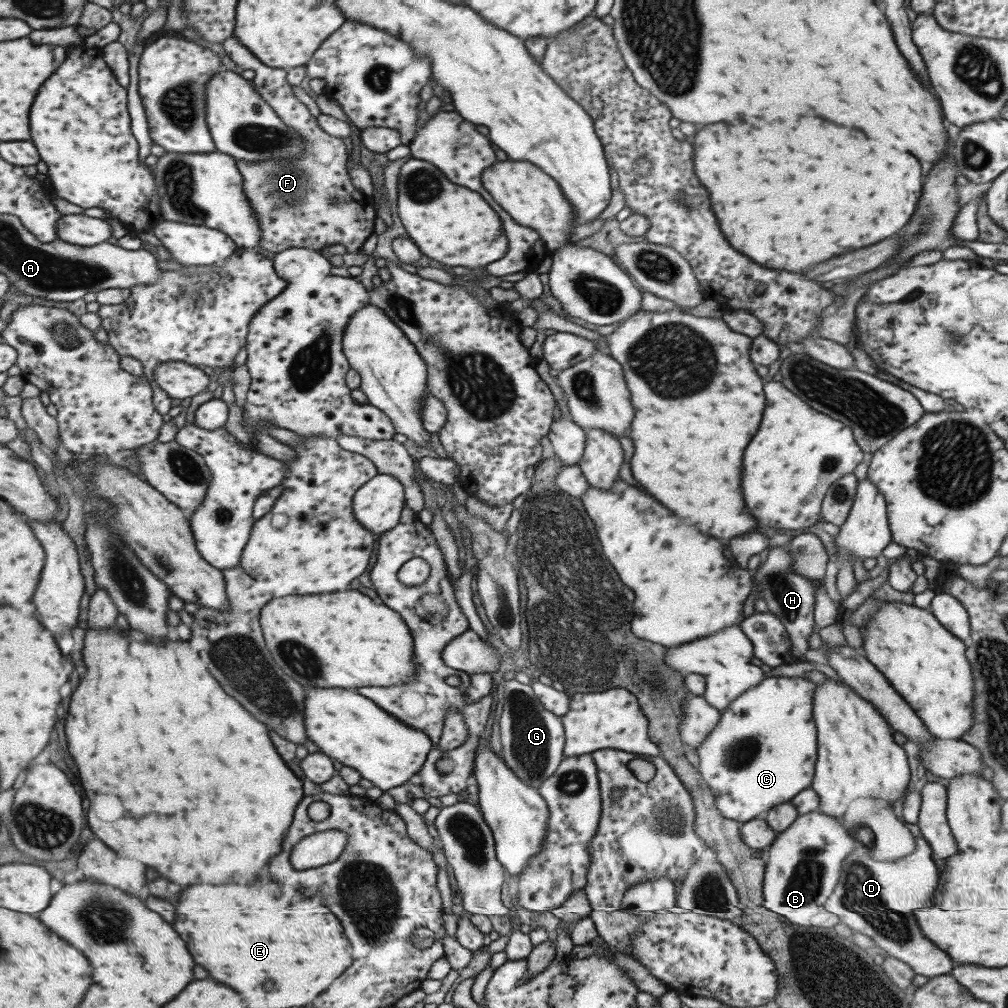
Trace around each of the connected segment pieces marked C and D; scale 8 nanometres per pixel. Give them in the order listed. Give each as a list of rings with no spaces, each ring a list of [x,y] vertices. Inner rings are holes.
[[[767,677],[761,679],[757,685],[747,688],[745,692],[741,692],[725,710],[721,710],[719,714],[719,720],[715,724],[715,728],[705,736],[705,740],[695,748],[697,751],[697,771],[701,775],[701,780],[707,783],[709,791],[713,793],[713,799],[715,799],[715,807],[719,810],[719,813],[727,819],[737,821],[738,823],[744,823],[755,817],[762,817],[773,806],[790,801],[795,794],[807,790],[807,813],[818,810],[819,808],[819,796],[815,794],[813,788],[811,788],[814,764],[816,758],[816,728],[813,722],[813,692],[815,692],[815,683],[805,679],[804,677]]]
[[[923,837],[914,838],[916,840],[915,849],[908,851],[908,856],[898,859],[896,862],[875,862],[869,858],[865,848],[855,848],[850,856],[842,863],[840,880],[835,889],[824,903],[823,909],[839,918],[838,923],[848,926],[851,931],[860,932],[869,936],[878,948],[884,950],[885,954],[895,957],[904,962],[913,973],[931,979],[935,976],[949,974],[951,970],[951,958],[937,950],[935,944],[931,944],[917,925],[917,920],[913,918],[913,910],[917,908],[929,908],[933,890],[937,886],[938,871],[933,863],[929,844]]]

